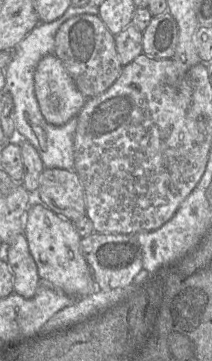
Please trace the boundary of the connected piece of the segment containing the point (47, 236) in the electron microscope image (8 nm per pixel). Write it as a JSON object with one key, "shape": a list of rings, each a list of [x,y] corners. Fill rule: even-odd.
{"shape":[[[33,200],[25,216],[24,234],[37,265],[41,284],[50,285],[72,297],[86,297],[96,291],[91,268],[81,252],[82,238],[73,222]]]}

